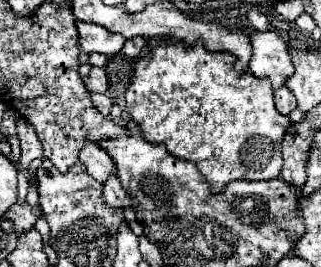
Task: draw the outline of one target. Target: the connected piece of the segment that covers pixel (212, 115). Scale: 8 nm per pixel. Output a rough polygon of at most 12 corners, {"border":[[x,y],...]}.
{"border":[[200,41],[108,77],[150,143],[222,193],[282,169],[270,83]]}

